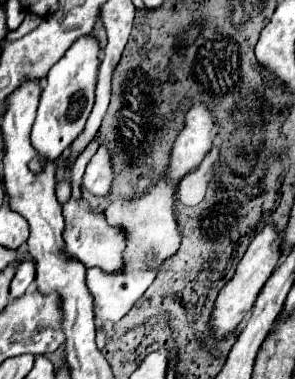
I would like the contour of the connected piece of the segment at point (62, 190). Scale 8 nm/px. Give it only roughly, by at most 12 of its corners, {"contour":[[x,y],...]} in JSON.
{"contour":[[70,166],[66,182],[56,184],[56,196],[60,204],[70,200]]}

